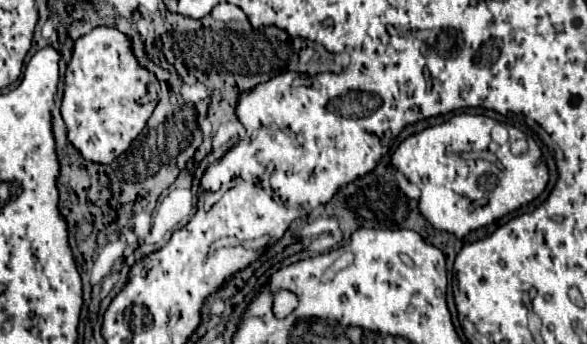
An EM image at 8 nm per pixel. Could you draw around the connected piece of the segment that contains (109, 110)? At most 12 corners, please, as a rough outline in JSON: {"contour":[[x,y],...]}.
{"contour":[[130,39],[74,41],[60,107],[84,159],[112,163],[146,127],[160,81]]}

